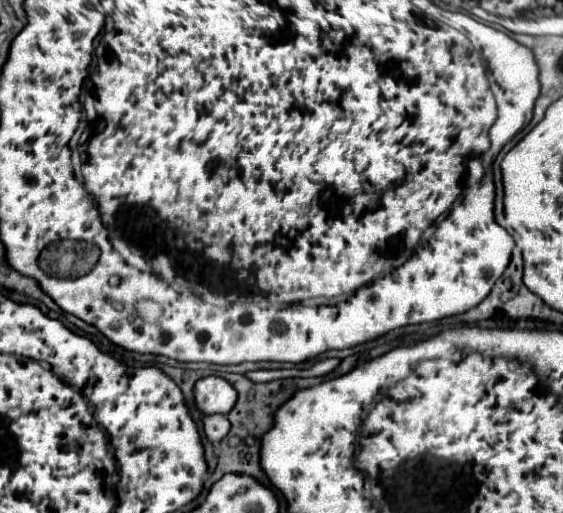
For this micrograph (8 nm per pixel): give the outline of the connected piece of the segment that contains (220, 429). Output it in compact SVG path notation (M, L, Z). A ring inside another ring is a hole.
M206 416L204 418L204 434L208 442L220 442L230 432L230 422L226 416Z

